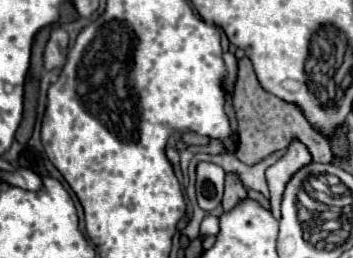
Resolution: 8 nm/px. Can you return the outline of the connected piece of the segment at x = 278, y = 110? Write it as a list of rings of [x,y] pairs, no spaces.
[[[246,56],[238,62],[238,78],[236,78],[234,94],[232,94],[232,104],[234,104],[234,112],[238,120],[238,150],[234,152],[234,156],[240,162],[248,166],[258,164],[272,152],[284,150],[294,136],[308,146],[316,162],[334,162],[330,138],[324,132],[320,132],[316,126],[312,126],[296,104],[280,100],[278,96],[266,92],[252,70],[252,62]]]

